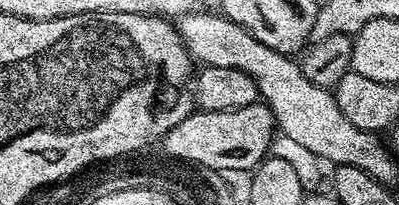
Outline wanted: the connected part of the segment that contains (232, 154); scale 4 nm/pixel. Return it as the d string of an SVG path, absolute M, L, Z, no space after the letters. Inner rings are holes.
M265 103L237 107L231 111L191 111L176 129L172 129L161 140L165 154L174 161L185 161L199 168L211 167L221 173L228 171L253 172L254 168L271 154L271 143L276 136L274 115Z

